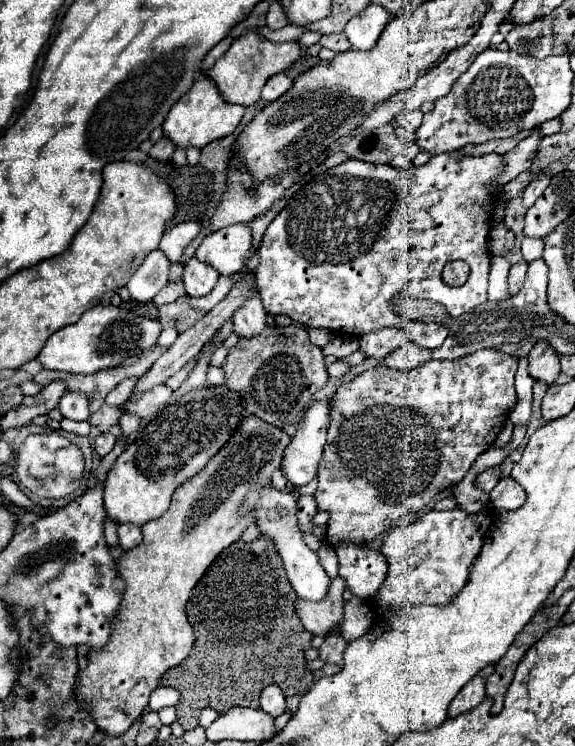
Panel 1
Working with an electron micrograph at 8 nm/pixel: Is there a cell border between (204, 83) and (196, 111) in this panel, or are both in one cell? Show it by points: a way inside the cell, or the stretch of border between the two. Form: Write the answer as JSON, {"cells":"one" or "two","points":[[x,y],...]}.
{"cells":"one","points":[[193,108]]}

